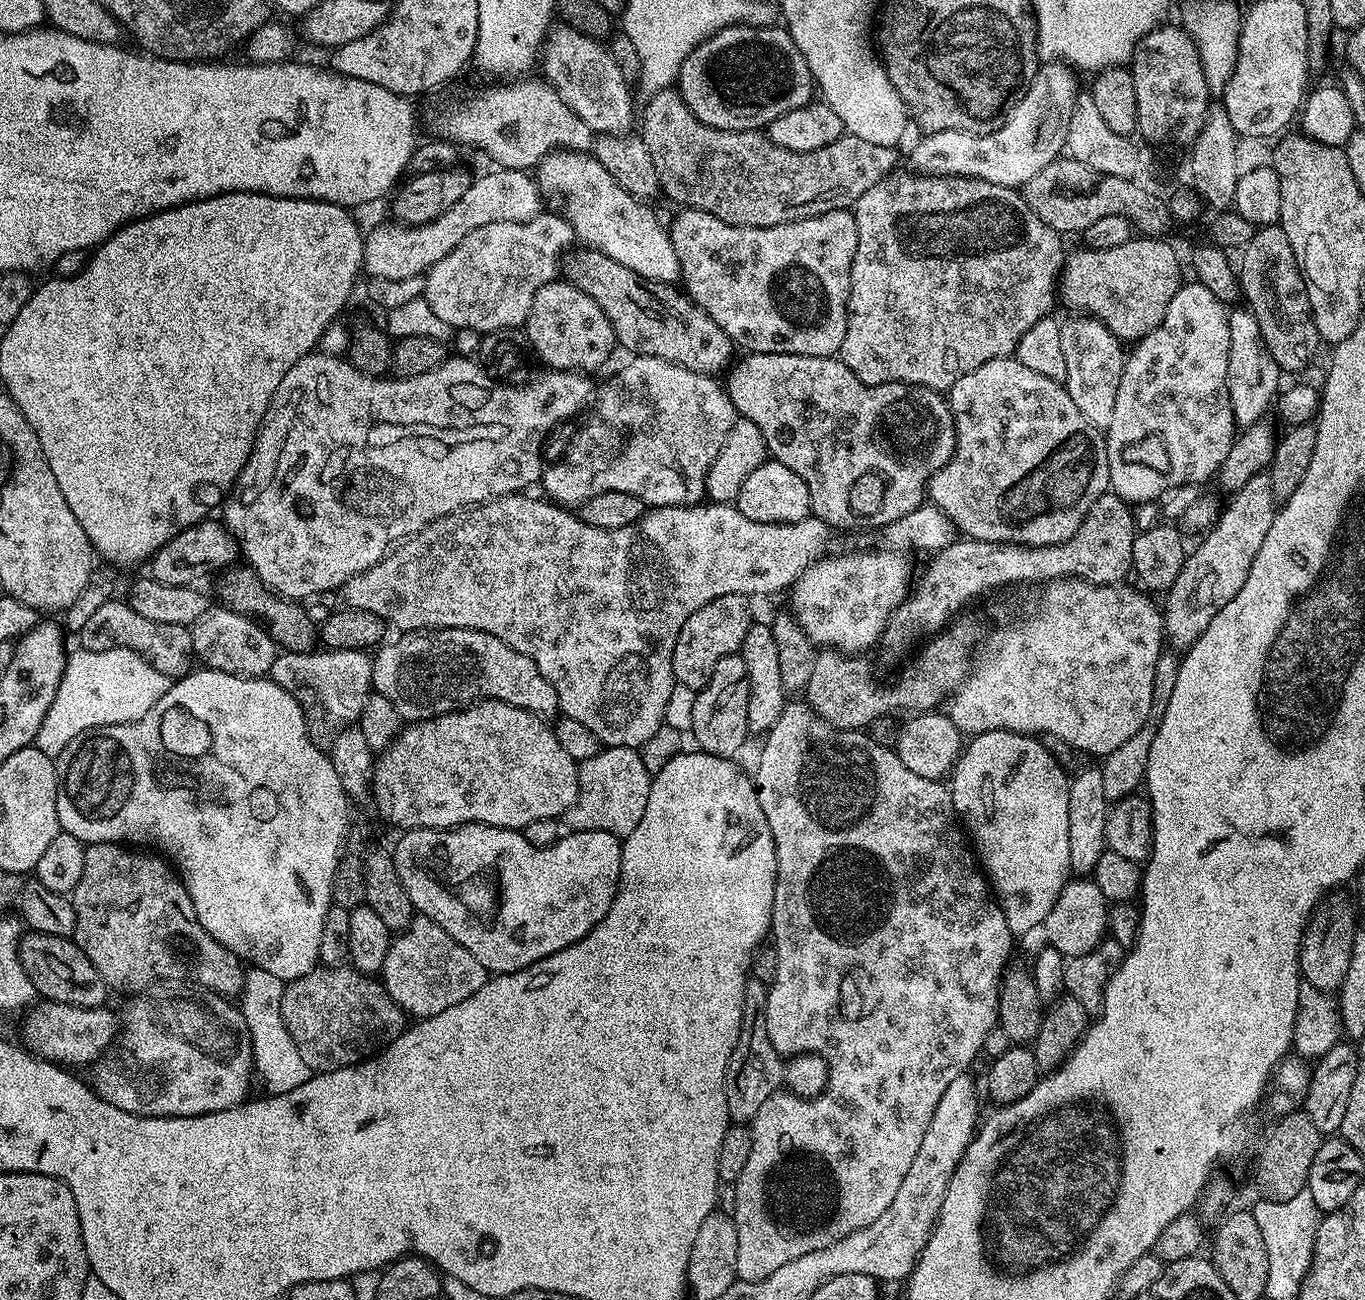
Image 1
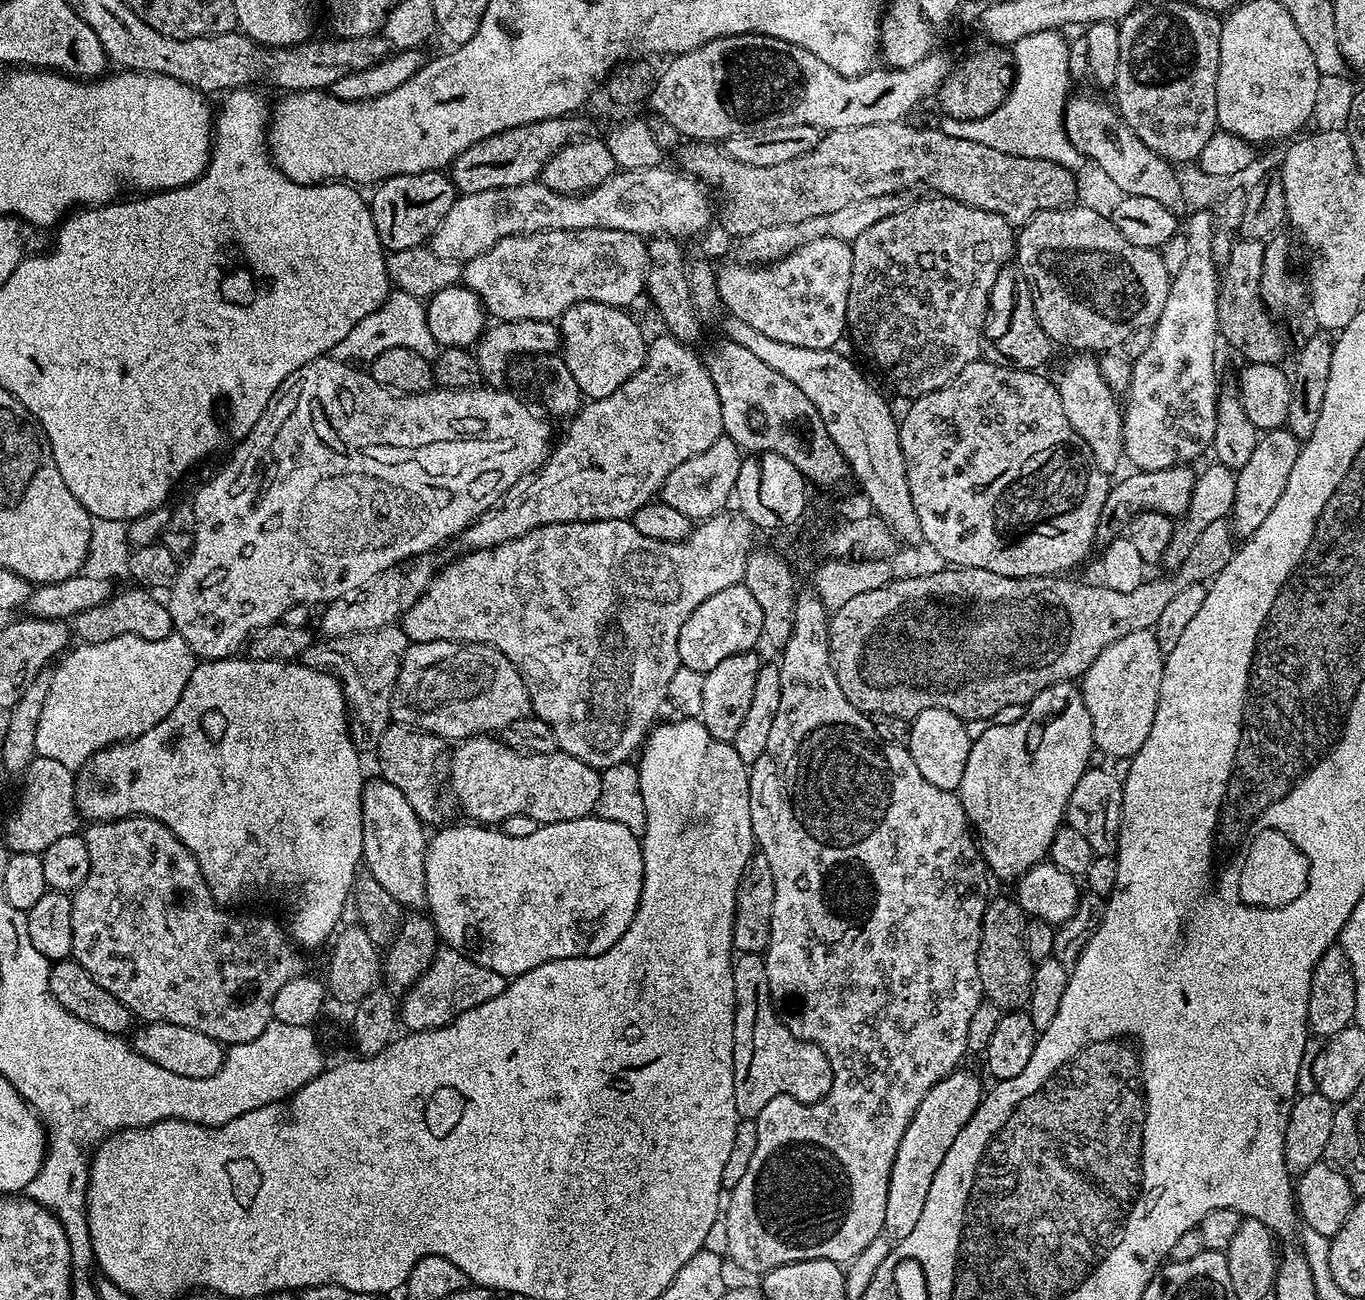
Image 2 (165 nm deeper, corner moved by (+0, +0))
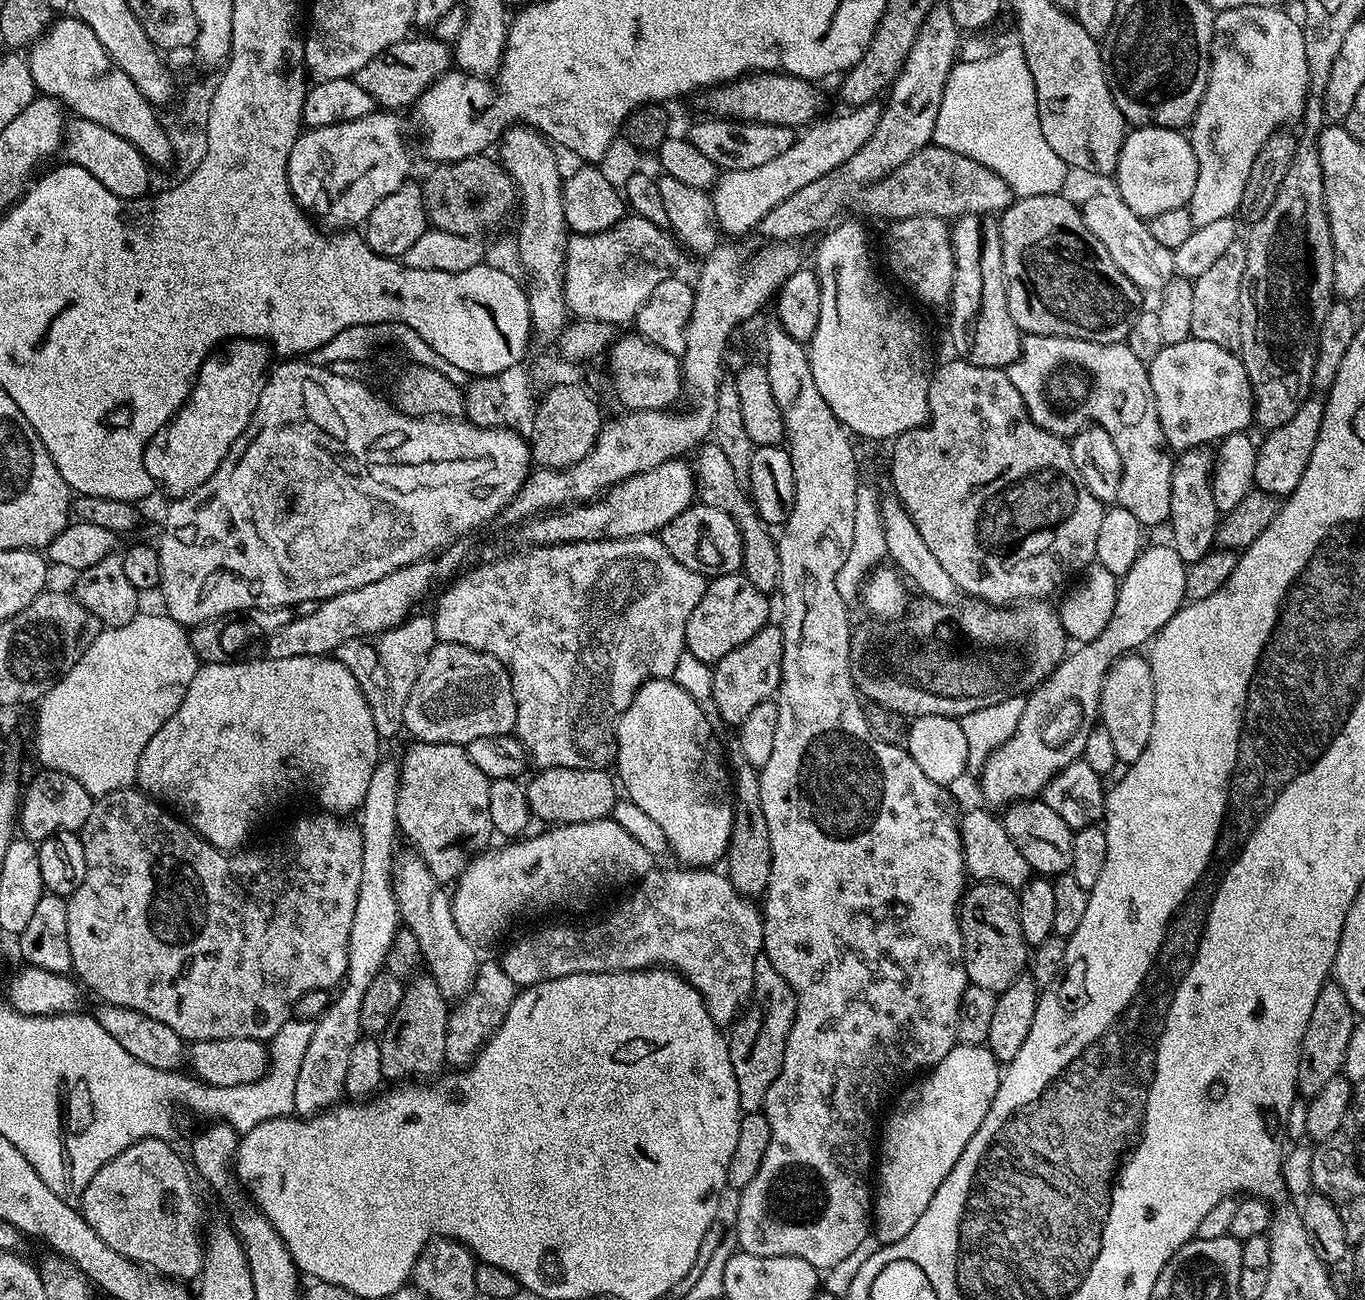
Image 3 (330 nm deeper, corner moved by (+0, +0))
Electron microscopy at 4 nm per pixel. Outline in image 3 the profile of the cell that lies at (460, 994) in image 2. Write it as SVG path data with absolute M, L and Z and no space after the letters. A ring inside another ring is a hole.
M499 962L481 963L476 969L476 980L471 990L465 994L448 1013L448 1033L446 1034L446 1061L453 1069L463 1070L482 1051L484 1043L497 1032L502 1022L508 1019L508 1011L514 1002L518 985L502 970Z

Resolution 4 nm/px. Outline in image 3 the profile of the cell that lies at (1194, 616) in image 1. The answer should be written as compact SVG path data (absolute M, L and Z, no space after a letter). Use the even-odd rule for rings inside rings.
M1309 398L1304 405L1282 426L1271 429L1268 436L1258 444L1256 465L1254 466L1254 485L1259 491L1268 492L1277 498L1286 498L1302 482L1302 474L1306 470L1306 462L1310 462L1310 454L1314 450L1314 442L1318 442L1318 430L1324 417L1323 399Z

